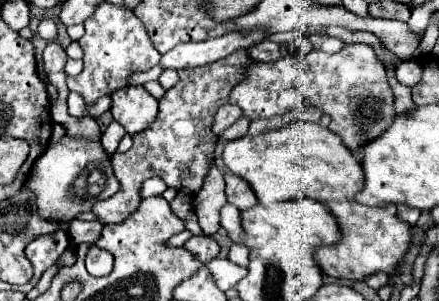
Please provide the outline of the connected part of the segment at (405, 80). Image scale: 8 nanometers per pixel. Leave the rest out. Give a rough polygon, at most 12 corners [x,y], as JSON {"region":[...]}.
{"region":[[405,60],[397,66],[397,80],[415,86],[421,80],[421,64]]}

